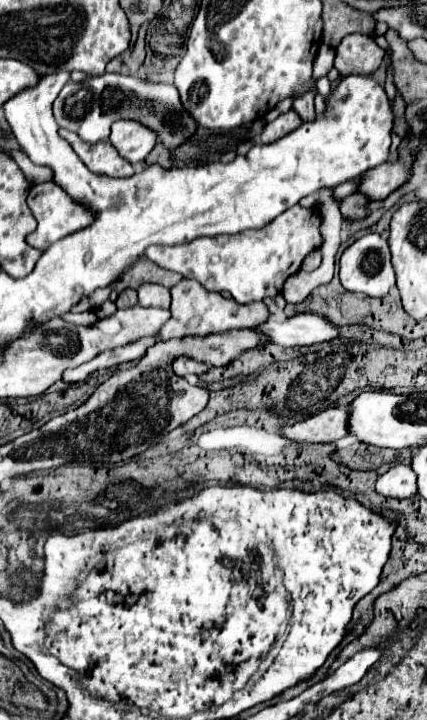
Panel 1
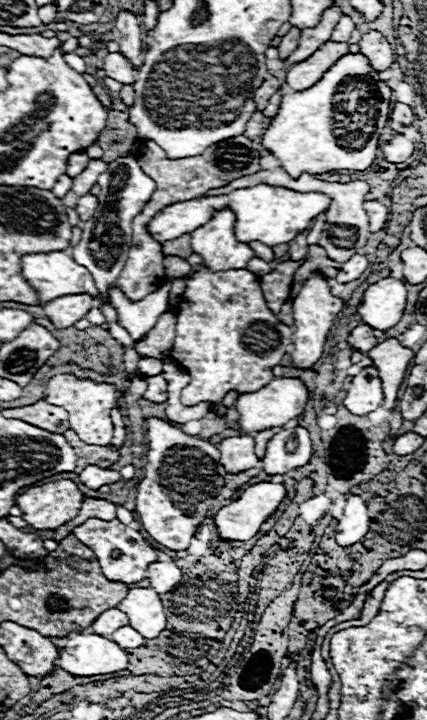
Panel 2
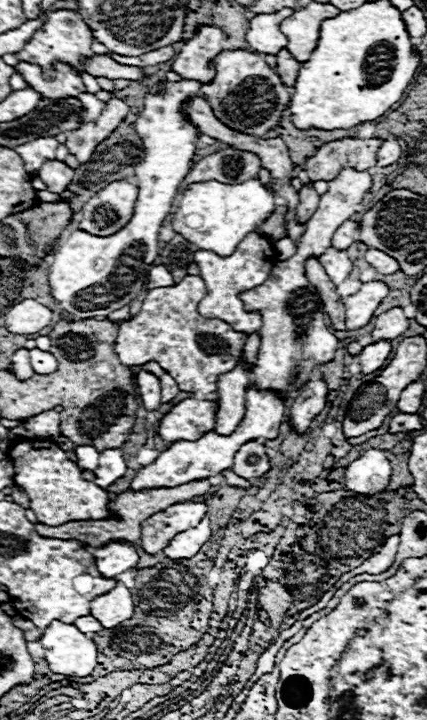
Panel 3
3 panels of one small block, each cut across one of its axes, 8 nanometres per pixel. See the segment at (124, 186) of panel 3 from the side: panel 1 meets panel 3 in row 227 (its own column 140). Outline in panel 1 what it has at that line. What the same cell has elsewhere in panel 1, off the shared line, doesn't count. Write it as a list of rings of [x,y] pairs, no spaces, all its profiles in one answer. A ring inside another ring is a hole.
[[[100,74],[90,76],[84,82],[68,82],[60,96],[54,102],[54,118],[58,126],[78,134],[84,142],[104,142],[110,136],[110,126],[116,120],[136,120],[142,126],[154,130],[160,136],[162,144],[174,152],[180,148],[188,138],[196,134],[198,122],[186,114],[176,86],[168,84],[152,84],[152,80],[142,80],[136,76],[122,76],[122,74]]]

